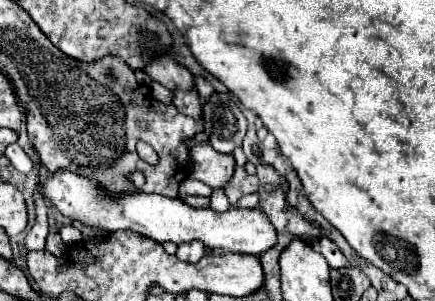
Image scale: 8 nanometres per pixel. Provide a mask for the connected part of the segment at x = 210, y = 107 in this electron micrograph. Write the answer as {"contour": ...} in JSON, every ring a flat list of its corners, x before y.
{"contour":[[229,91,213,93,205,101,203,121,209,143,219,153,233,153,247,131,247,119,241,113,241,103]]}

